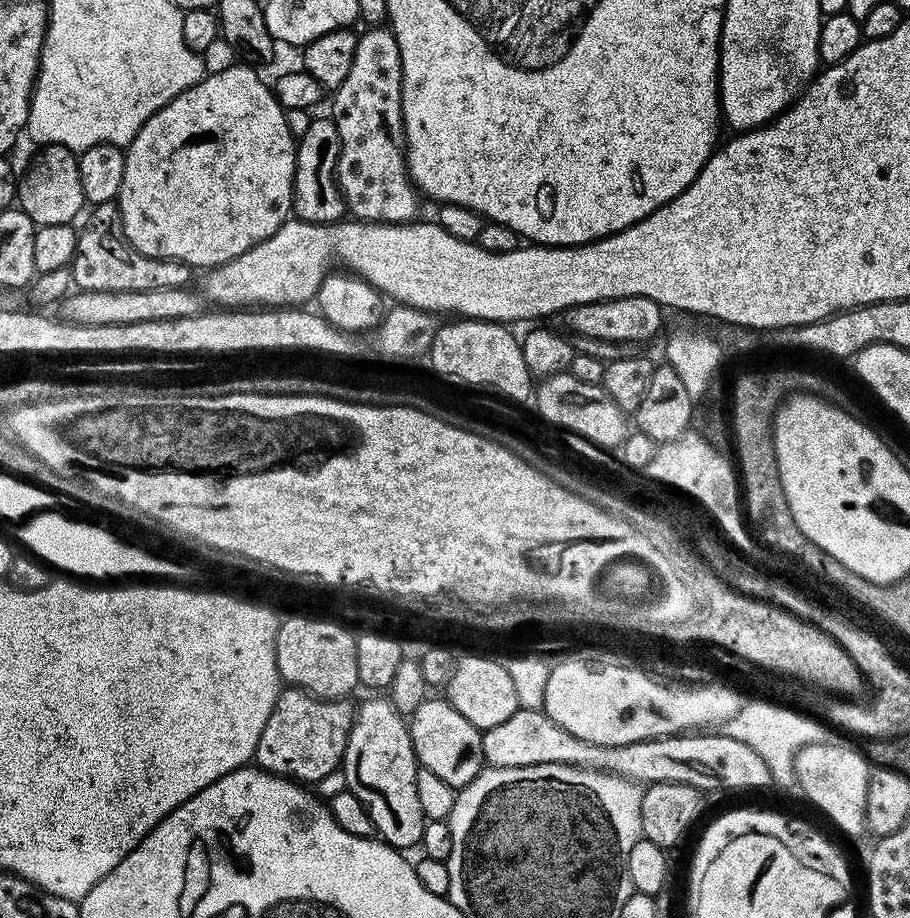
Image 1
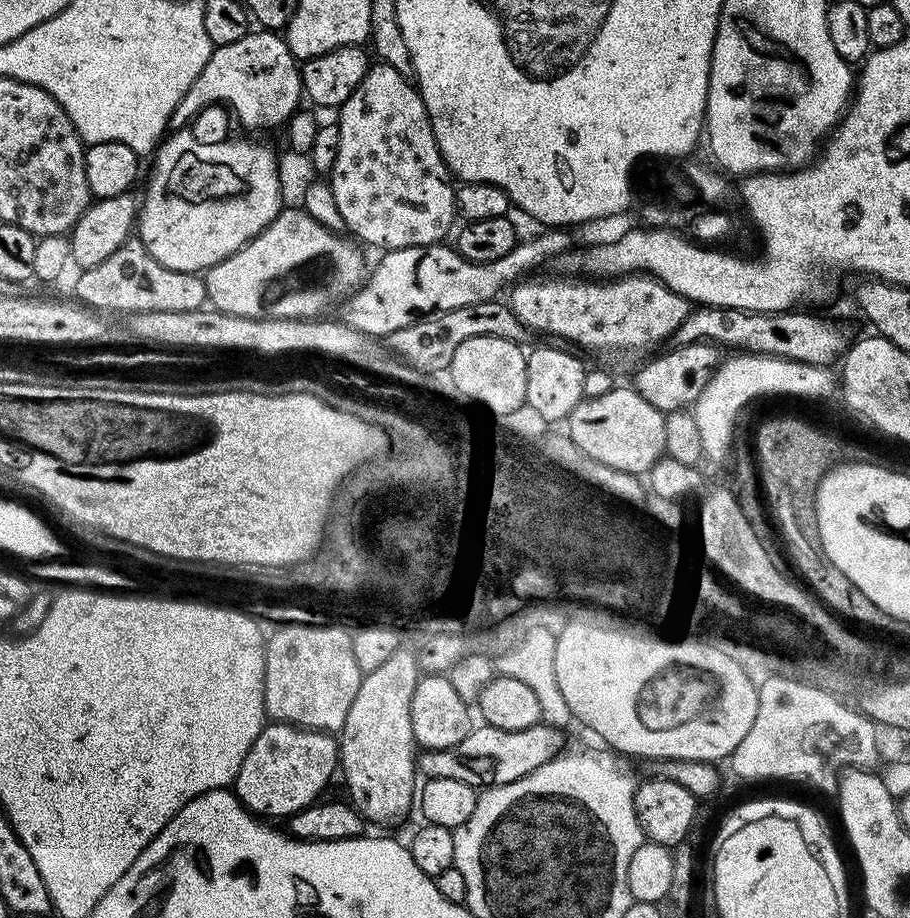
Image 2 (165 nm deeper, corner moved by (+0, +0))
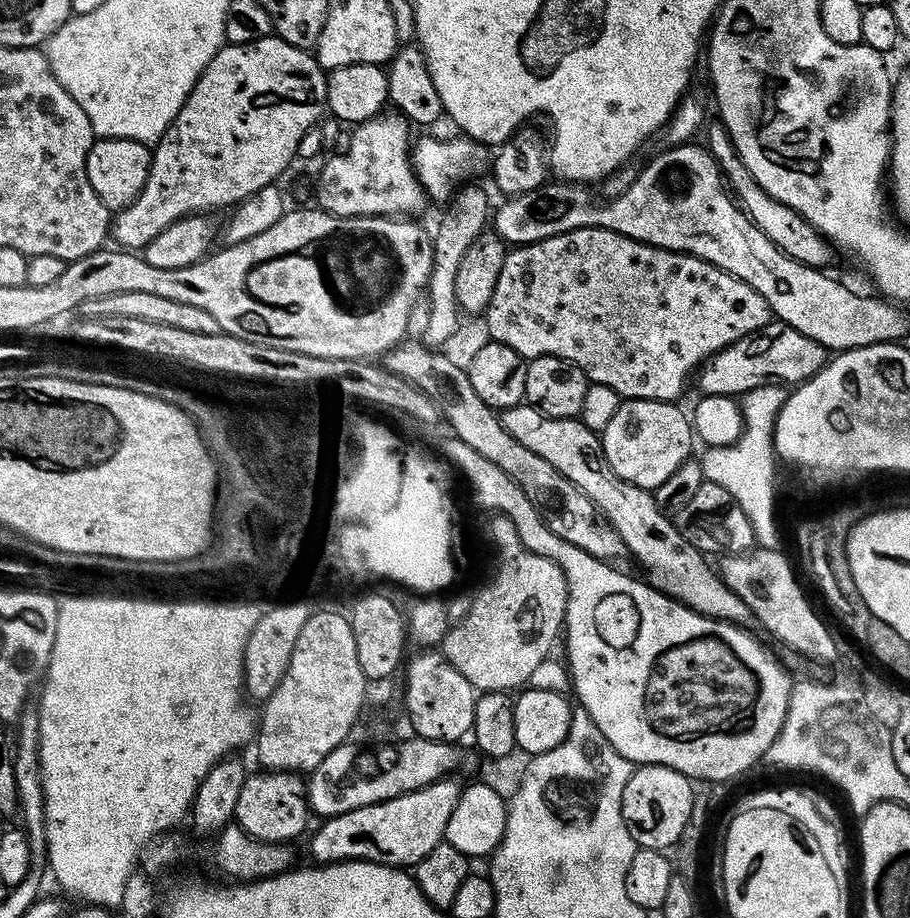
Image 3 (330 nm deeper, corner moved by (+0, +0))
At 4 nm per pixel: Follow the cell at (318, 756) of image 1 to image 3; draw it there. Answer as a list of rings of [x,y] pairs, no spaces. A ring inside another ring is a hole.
[[[260,770],[257,773],[257,776],[245,775],[236,803],[235,823],[240,825],[247,836],[259,840],[275,844],[296,842],[310,817],[305,781],[295,772]]]

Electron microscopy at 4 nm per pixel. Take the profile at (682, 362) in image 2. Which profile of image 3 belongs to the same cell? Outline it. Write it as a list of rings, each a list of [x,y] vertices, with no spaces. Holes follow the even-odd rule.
[[[773,320],[718,351],[700,366],[696,374],[703,395],[731,396],[746,394],[766,385],[794,386],[803,383],[828,361],[828,350],[798,330]]]

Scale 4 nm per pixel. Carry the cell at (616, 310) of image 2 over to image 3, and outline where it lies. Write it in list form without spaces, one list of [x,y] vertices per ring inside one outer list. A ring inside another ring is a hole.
[[[579,228],[566,234],[558,234],[554,238],[546,238],[537,244],[522,244],[513,247],[508,257],[502,262],[502,274],[498,274],[498,286],[494,286],[494,294],[486,309],[488,316],[488,332],[497,344],[510,346],[525,361],[539,356],[557,356],[582,370],[588,375],[589,381],[602,386],[610,386],[621,398],[652,399],[679,401],[684,392],[684,383],[704,364],[709,357],[724,347],[737,342],[738,339],[759,328],[766,327],[774,320],[770,306],[754,286],[746,286],[734,274],[726,274],[718,266],[706,262],[697,256],[687,256],[684,252],[669,252],[667,248],[655,248],[652,244],[643,244],[629,236],[611,232],[605,228]]]

